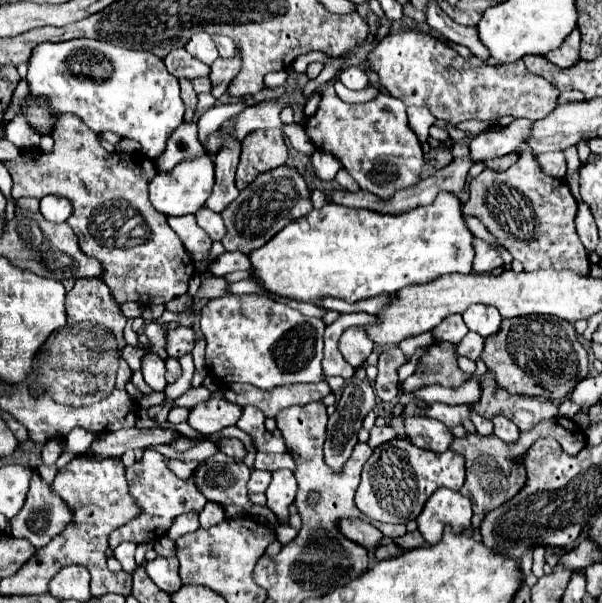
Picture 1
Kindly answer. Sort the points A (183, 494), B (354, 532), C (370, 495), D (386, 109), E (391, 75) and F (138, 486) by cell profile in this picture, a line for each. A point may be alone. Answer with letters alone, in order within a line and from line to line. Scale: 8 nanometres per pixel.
A F
B
C
D
E

